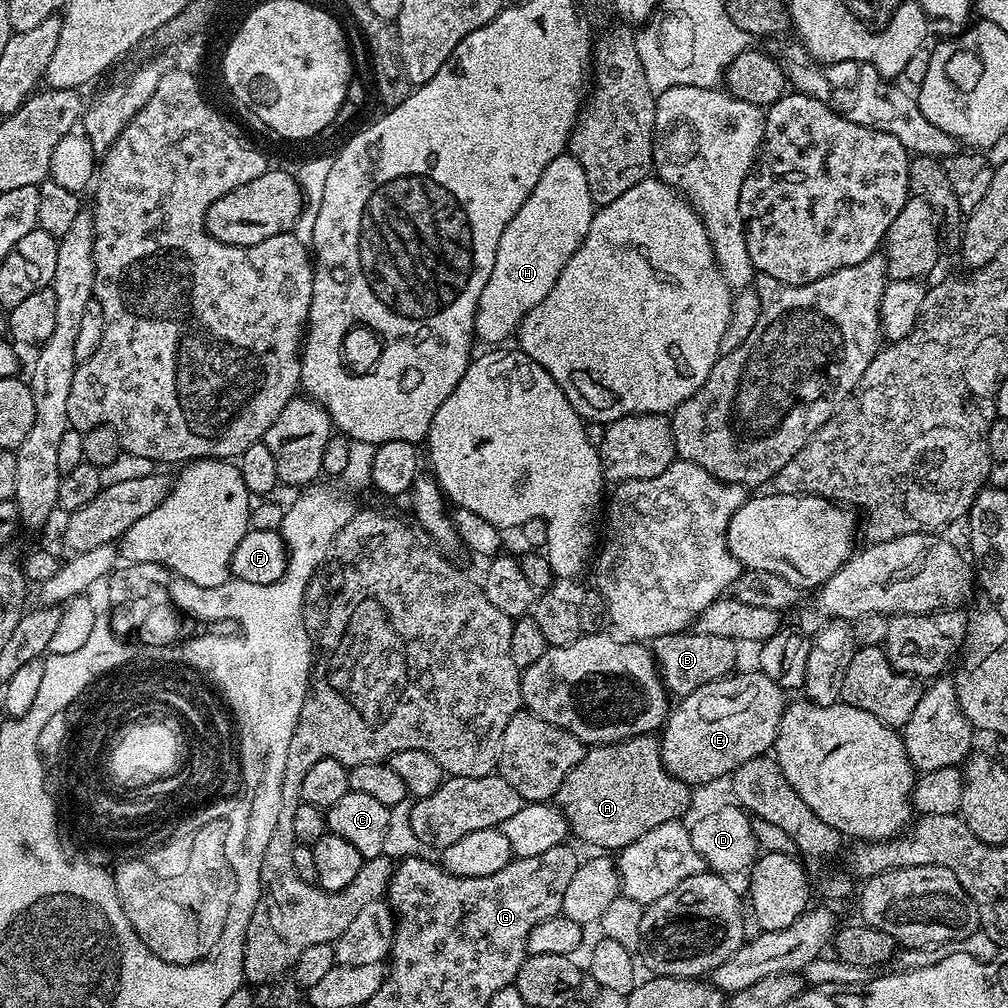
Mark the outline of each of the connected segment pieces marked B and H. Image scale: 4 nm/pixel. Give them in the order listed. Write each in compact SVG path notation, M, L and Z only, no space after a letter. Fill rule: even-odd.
M693 630L662 634L651 641L652 657L660 669L660 679L673 697L689 696L694 690L706 686L715 680L721 680L737 667L736 648L733 641L709 634L696 633ZM733 667L733 668L732 668Z
M571 154L554 158L554 162L550 162L546 170L542 170L542 178L538 178L538 186L530 190L530 198L522 202L522 210L518 210L518 214L510 218L506 230L502 230L502 242L498 242L494 270L490 270L490 278L486 278L482 298L478 298L478 310L474 318L474 336L477 341L485 340L488 343L485 345L500 346L507 341L504 339L511 332L513 335L519 329L522 318L526 318L526 314L534 310L534 306L538 306L538 302L542 302L546 294L550 294L554 282L558 282L558 274L562 274L566 262L570 262L578 246L582 246L590 230L593 211L590 186L586 186L586 174L580 163Z

